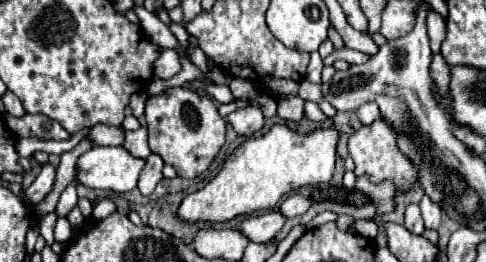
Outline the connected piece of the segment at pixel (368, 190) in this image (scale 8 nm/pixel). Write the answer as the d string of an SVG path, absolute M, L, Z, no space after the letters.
M357 178L357 190L365 192L373 204L377 206L377 216L391 212L395 208L393 198L397 196L397 190L391 182L383 182L383 184L371 184L367 178Z

